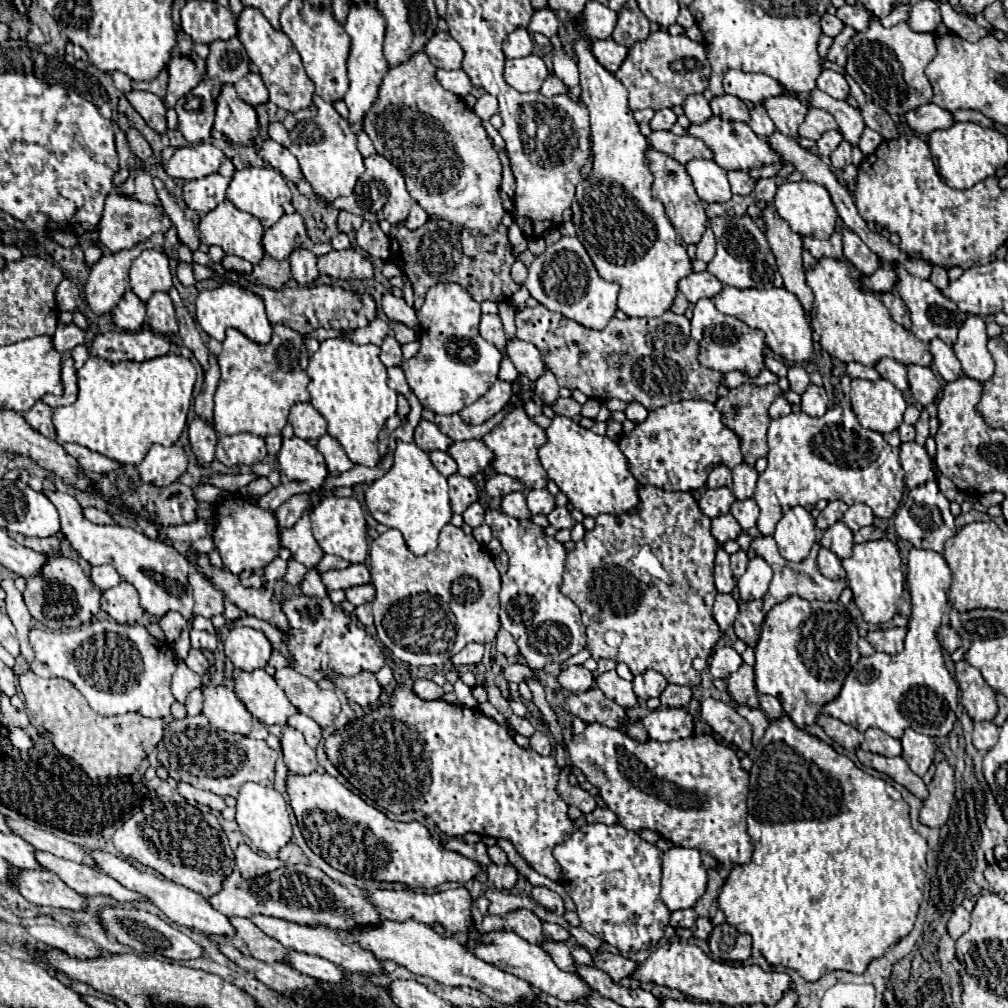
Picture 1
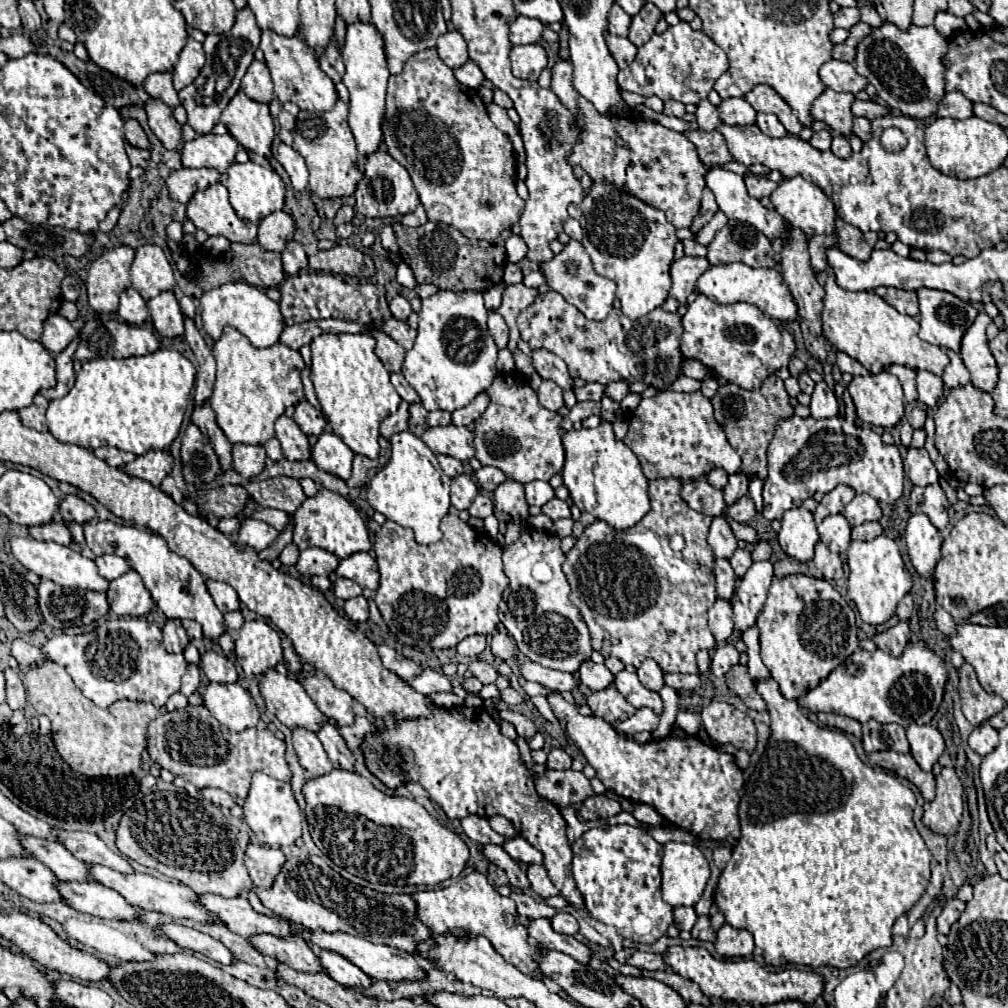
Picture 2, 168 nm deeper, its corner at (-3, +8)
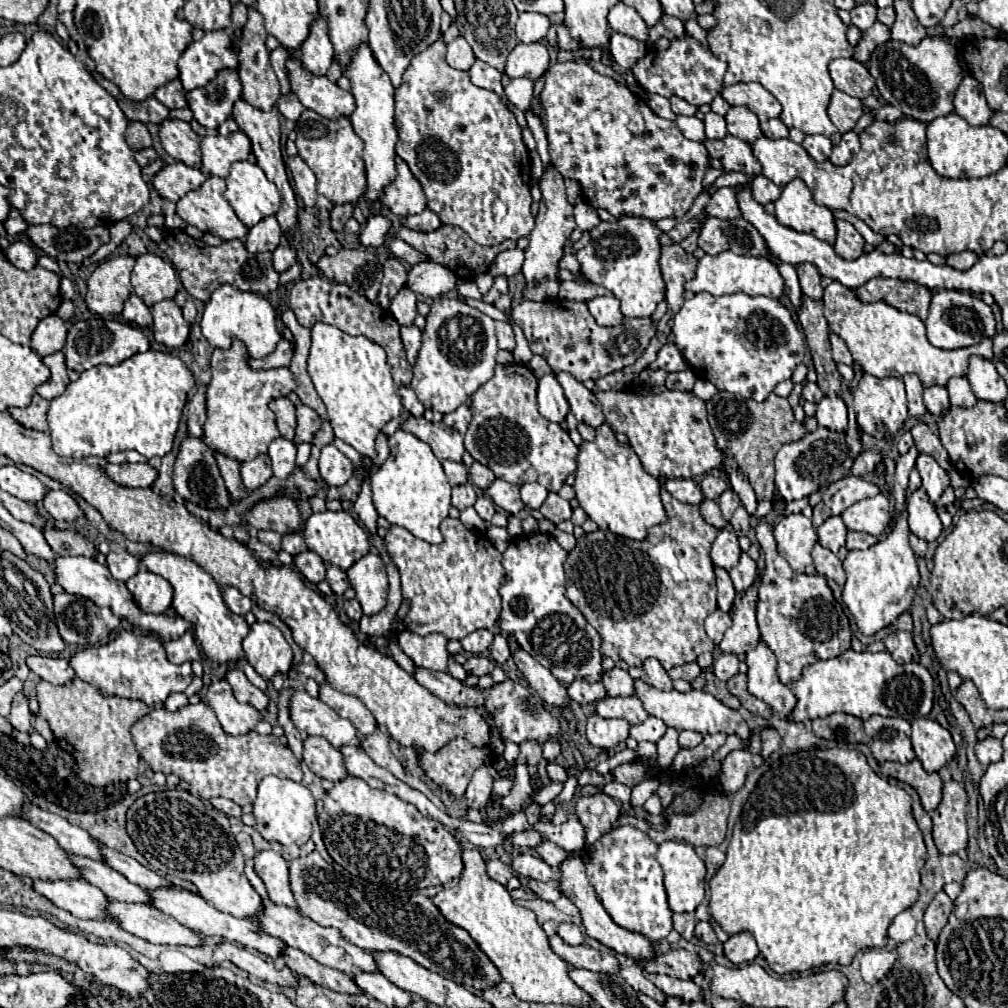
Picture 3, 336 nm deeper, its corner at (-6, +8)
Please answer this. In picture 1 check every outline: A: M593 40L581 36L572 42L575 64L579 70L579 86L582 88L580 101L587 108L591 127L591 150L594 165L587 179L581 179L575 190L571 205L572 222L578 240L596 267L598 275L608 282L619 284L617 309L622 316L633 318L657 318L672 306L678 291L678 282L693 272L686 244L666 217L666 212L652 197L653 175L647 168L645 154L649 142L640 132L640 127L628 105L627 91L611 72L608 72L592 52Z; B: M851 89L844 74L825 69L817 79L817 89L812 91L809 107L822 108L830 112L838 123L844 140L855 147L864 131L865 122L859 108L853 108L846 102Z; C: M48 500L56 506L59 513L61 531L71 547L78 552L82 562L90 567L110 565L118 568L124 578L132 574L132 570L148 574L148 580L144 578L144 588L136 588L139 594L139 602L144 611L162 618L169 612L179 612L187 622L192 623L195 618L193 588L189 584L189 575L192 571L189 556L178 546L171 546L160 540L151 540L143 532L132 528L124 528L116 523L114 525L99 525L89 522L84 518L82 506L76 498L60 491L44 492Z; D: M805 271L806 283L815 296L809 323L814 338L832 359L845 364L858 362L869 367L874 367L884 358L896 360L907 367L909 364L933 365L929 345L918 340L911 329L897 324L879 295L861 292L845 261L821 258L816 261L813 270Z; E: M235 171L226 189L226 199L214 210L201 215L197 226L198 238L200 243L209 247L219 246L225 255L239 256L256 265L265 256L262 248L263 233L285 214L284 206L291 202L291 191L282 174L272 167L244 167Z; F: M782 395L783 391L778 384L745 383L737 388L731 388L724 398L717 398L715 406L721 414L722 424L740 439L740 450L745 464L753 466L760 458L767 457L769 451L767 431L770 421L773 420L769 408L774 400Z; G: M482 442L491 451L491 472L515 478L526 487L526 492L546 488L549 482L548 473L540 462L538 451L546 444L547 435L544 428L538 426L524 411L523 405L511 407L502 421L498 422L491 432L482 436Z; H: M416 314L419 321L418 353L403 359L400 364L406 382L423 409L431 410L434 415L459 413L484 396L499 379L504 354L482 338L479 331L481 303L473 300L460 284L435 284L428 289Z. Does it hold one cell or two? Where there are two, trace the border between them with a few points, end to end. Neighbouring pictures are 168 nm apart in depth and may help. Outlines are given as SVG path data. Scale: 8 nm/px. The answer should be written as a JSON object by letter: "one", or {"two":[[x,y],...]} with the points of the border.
{"A":"one","B":{"two":[[817,89],[819,88],[837,99],[845,100]]},"C":"one","D":"one","E":{"two":[[226,199],[239,209],[253,215],[265,228]]},"F":"one","G":"one","H":"one"}

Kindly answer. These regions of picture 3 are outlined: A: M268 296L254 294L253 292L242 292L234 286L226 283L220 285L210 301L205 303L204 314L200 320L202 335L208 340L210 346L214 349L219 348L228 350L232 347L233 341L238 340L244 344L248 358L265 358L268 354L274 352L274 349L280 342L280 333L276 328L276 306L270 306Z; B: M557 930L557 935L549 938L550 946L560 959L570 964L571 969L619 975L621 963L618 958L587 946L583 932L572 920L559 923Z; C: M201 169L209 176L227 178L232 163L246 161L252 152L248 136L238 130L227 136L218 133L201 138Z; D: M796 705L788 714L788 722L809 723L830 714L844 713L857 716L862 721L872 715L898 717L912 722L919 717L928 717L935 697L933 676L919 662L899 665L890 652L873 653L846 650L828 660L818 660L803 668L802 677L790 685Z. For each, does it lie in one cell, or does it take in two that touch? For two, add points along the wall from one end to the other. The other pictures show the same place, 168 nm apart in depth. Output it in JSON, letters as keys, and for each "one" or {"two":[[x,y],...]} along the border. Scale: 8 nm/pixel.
{"A":"one","B":{"two":[[557,935],[571,945],[584,944]]},"C":"one","D":"one"}

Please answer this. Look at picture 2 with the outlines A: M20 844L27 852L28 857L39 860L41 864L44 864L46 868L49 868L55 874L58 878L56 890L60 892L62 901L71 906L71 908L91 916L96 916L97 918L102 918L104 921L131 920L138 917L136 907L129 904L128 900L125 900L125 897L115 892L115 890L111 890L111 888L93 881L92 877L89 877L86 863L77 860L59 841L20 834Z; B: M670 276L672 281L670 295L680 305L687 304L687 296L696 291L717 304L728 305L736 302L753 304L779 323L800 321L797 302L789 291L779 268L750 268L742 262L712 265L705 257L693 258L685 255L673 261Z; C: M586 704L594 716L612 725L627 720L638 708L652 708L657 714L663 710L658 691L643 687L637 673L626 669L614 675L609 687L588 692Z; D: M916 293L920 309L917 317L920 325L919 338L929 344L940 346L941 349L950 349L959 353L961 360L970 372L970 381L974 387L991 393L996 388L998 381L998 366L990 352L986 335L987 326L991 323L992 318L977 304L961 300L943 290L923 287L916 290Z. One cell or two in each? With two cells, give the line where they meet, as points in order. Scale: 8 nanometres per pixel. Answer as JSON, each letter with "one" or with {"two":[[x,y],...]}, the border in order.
{"A":{"two":[[58,879],[75,880],[91,879]]},"B":{"two":[[711,264],[696,280],[696,290]]},"C":{"two":[[613,683],[612,685],[635,709]]},"D":{"two":[[979,308],[975,318],[961,336],[959,352]]}}

